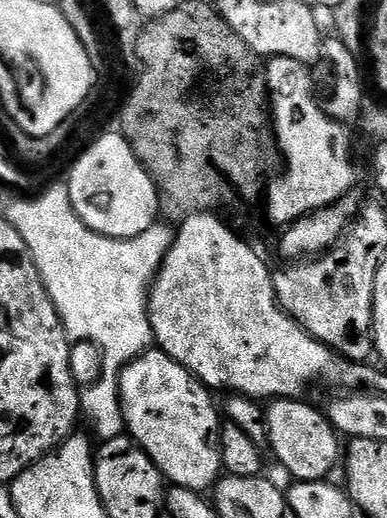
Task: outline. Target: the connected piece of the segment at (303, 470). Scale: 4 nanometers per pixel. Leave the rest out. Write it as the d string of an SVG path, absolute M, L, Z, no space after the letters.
M303 399L272 400L265 409L267 440L269 449L275 452L276 459L292 473L295 481L322 481L332 476L331 468L338 461L340 464L341 437L322 408L314 409L305 402Z

